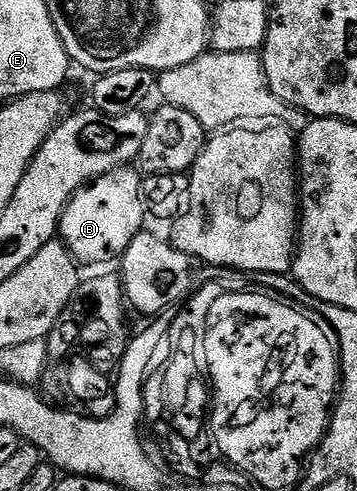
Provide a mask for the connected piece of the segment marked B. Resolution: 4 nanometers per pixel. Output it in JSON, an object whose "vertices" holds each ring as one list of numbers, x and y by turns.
{"vertices":[[131,167,114,169,109,171,109,175,101,175,73,194,59,221,58,236,76,262,84,266,103,265,114,257,115,260,122,258,129,243,144,232,143,220,148,220,148,217,147,207,143,204,140,174]]}

